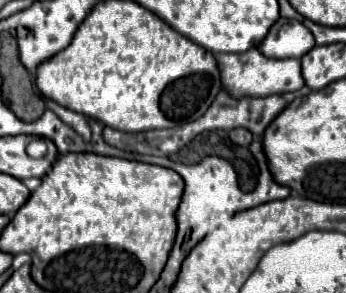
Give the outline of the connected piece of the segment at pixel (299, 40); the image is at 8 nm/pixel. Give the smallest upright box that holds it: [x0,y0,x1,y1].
[258,18,314,58]

